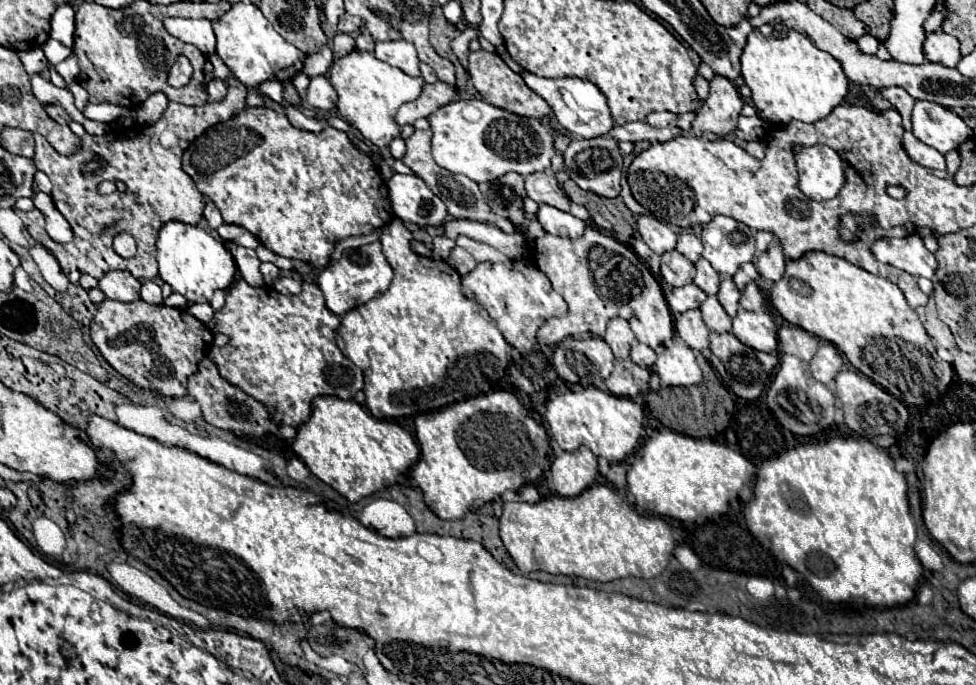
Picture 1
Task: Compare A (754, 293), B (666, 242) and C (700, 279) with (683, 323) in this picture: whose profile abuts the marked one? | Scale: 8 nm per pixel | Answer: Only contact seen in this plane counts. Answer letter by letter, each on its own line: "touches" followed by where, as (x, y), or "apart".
A: apart
B: apart
C: apart

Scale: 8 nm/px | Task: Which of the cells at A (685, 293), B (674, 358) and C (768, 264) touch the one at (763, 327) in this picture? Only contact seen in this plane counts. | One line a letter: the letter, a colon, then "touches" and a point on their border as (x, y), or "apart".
A: apart
B: apart
C: apart

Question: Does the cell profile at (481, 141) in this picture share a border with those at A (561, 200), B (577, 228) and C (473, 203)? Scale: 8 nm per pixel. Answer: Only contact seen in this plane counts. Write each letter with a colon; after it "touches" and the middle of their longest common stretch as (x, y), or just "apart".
A: touches (535, 172)
B: apart
C: touches (442, 166)

